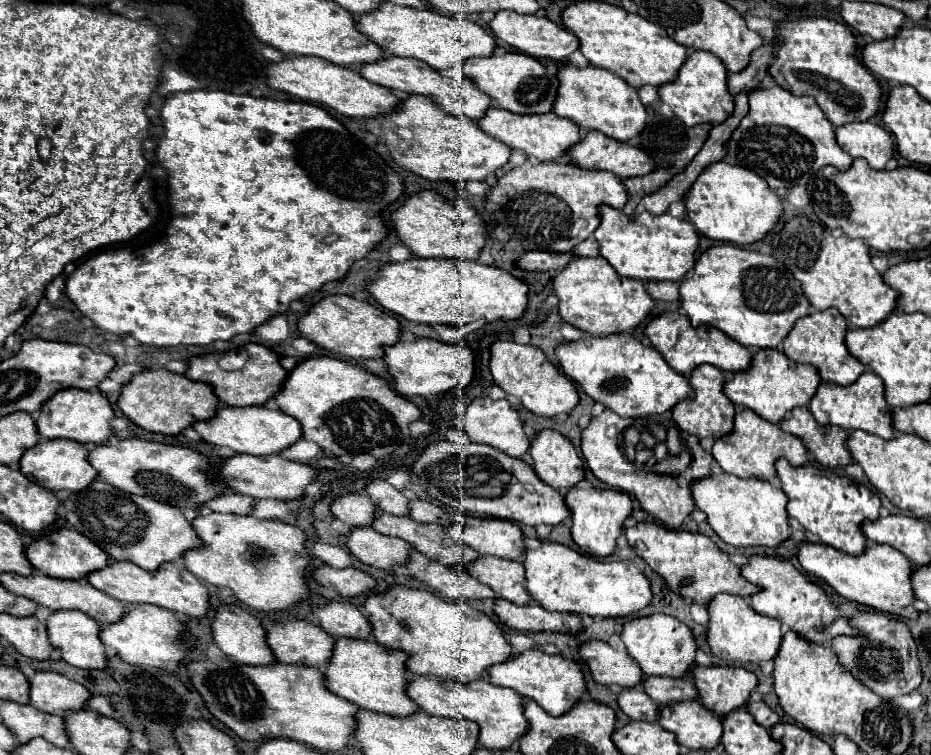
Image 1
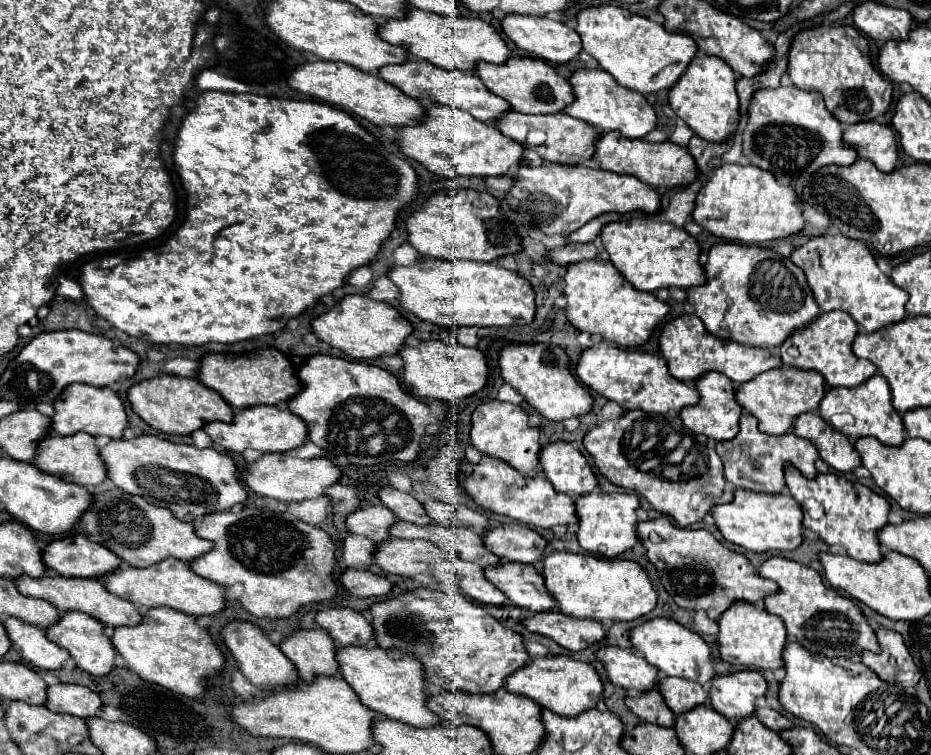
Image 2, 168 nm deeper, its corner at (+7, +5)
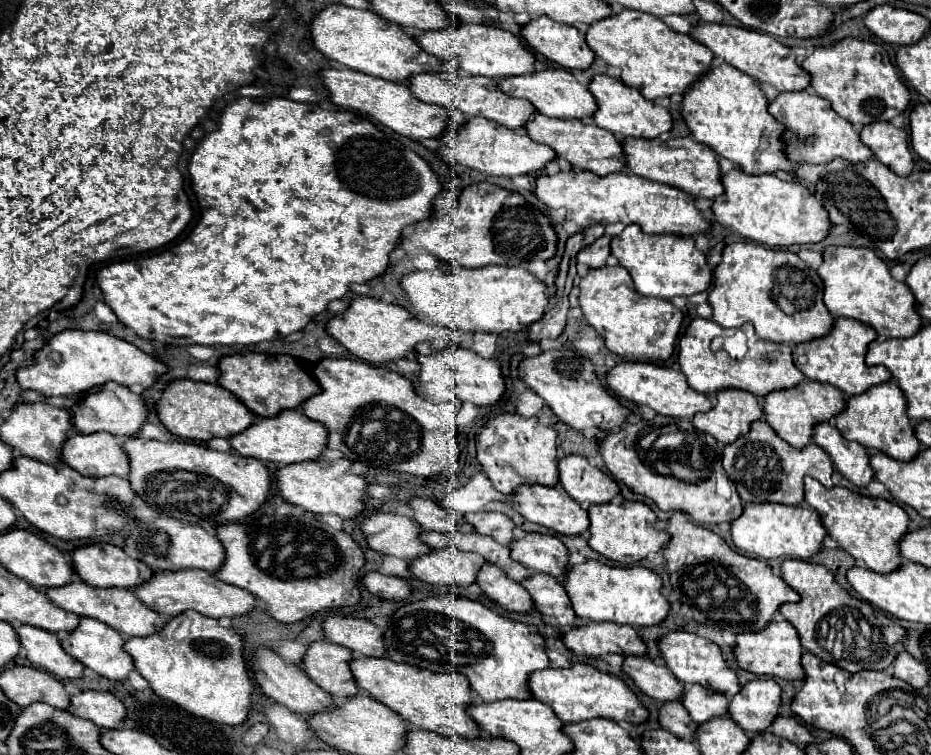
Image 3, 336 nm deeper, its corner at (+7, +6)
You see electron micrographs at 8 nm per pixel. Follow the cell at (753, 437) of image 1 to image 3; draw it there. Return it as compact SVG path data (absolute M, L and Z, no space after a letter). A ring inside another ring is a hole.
M755 421L747 435L739 437L731 445L725 445L723 469L727 471L729 479L735 483L743 503L773 501L773 503L785 503L785 505L799 505L803 503L805 475L817 479L825 487L833 487L831 483L833 463L821 447L817 447L815 443L809 443L803 449L793 449L781 437L777 437L775 431L769 429L765 421Z

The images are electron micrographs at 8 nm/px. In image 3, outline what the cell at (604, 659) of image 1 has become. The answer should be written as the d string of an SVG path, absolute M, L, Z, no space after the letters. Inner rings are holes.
M629 655L623 661L623 671L633 679L637 689L657 701L673 701L683 693L683 685L663 665L655 665L647 657Z

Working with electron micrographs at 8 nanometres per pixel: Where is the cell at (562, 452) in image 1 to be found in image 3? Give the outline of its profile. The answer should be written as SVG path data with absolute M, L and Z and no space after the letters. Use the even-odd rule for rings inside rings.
M579 455L559 459L559 483L583 507L607 503L619 493L617 483L609 475Z

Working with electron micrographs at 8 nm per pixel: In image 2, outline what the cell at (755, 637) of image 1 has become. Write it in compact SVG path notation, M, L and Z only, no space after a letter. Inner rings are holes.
M737 602L719 618L719 652L729 664L751 666L761 670L783 668L783 648L787 644L787 630L779 616L767 612L765 608Z

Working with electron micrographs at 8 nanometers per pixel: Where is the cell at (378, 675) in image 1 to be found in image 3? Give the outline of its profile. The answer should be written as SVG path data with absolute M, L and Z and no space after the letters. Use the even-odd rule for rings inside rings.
M385 657L351 659L349 667L361 691L365 691L375 701L387 705L403 721L409 721L413 727L435 731L447 737L477 737L481 733L477 723L465 713L465 707L471 703L471 697L469 683L463 675L447 675L429 669L417 669L413 665L395 663Z

